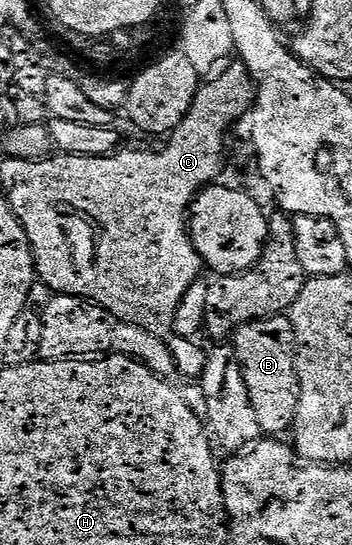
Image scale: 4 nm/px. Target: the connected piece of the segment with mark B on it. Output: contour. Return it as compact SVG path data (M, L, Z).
M279 315L264 321L250 321L234 334L232 344L234 354L242 364L244 383L248 383L248 399L252 399L252 408L256 411L256 419L263 434L289 434L294 428L296 407L300 403L294 328L289 316Z

